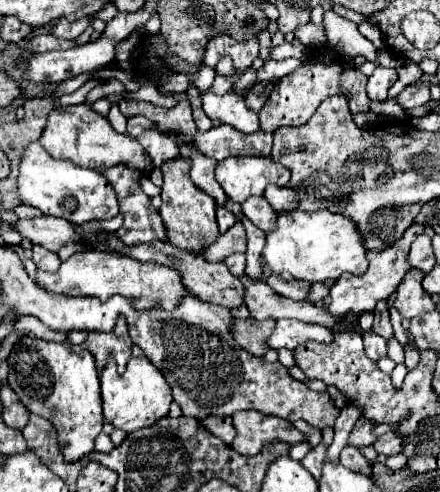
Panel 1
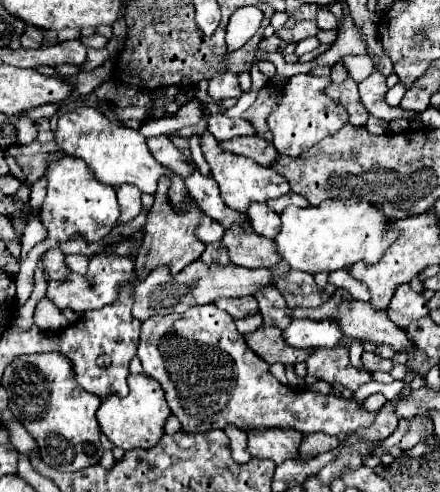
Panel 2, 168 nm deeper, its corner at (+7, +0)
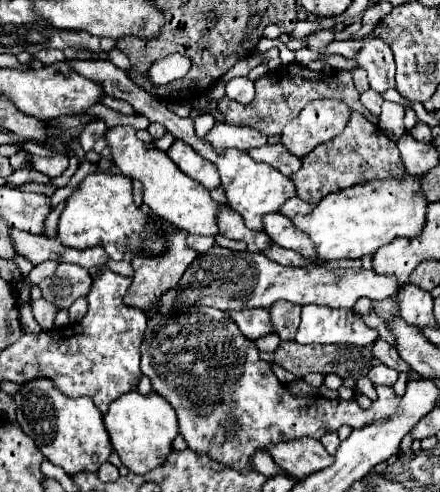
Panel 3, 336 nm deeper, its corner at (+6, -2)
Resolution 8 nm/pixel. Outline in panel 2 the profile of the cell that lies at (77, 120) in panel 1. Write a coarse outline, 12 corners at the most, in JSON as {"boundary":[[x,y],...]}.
{"boundary":[[81,106],[57,122],[55,142],[109,186],[155,192],[187,206],[183,178],[151,156],[135,128]]}

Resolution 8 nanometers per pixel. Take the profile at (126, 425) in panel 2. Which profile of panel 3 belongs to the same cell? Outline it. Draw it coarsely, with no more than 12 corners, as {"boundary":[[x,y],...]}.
{"boundary":[[128,392],[104,422],[134,474],[162,466],[178,436],[174,408]]}

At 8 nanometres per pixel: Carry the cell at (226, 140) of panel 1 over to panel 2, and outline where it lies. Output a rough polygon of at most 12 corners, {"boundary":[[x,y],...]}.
{"boundary":[[261,136],[219,142],[225,152],[247,156],[263,166],[277,158]]}

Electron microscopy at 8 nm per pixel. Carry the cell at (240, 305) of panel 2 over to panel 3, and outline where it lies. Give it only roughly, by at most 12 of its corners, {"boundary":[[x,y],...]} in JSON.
{"boundary":[[264,308],[228,312],[250,340],[274,332]]}

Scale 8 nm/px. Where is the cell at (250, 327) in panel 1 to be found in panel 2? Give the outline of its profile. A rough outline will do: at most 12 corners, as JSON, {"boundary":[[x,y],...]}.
{"boundary":[[259,326],[245,342],[265,362],[297,364],[313,350],[285,344],[277,326]]}

